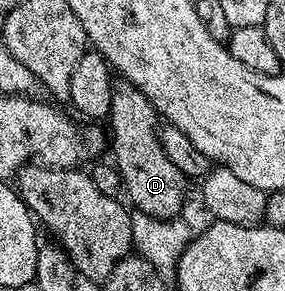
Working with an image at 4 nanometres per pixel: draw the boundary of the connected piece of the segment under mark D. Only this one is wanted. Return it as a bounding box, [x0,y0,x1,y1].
[108,81,188,219]

